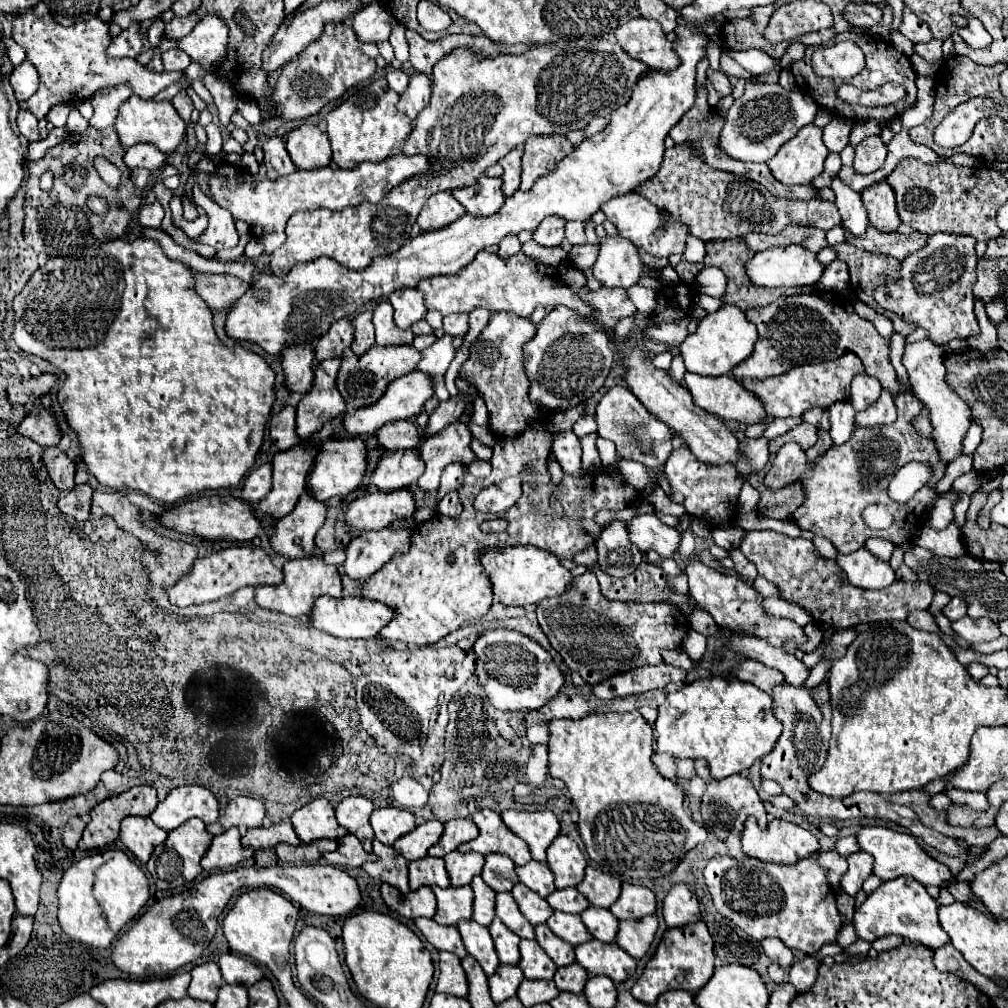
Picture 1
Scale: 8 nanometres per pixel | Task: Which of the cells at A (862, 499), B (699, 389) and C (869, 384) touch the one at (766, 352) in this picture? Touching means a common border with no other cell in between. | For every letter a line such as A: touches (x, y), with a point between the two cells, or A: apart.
A: touches (902, 392)
B: touches (735, 379)
C: touches (875, 378)

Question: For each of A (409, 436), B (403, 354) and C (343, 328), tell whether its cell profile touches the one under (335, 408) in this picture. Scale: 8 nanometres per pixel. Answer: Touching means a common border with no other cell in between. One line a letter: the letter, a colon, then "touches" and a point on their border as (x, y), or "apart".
A: apart
B: touches (337, 385)
C: touches (328, 358)

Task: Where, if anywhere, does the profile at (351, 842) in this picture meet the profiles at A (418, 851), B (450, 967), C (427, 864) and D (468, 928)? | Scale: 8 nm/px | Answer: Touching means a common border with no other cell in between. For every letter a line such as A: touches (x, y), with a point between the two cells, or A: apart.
A: apart
B: apart
C: apart
D: apart

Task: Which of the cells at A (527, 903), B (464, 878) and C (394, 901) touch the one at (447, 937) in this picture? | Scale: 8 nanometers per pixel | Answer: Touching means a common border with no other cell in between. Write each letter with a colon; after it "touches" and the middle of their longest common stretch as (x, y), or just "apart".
A: apart
B: apart
C: touches (423, 916)

